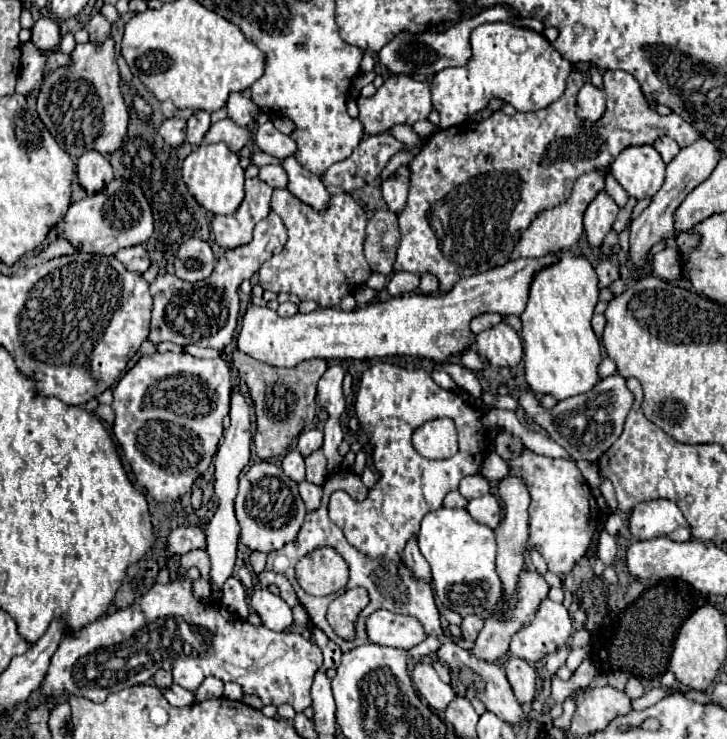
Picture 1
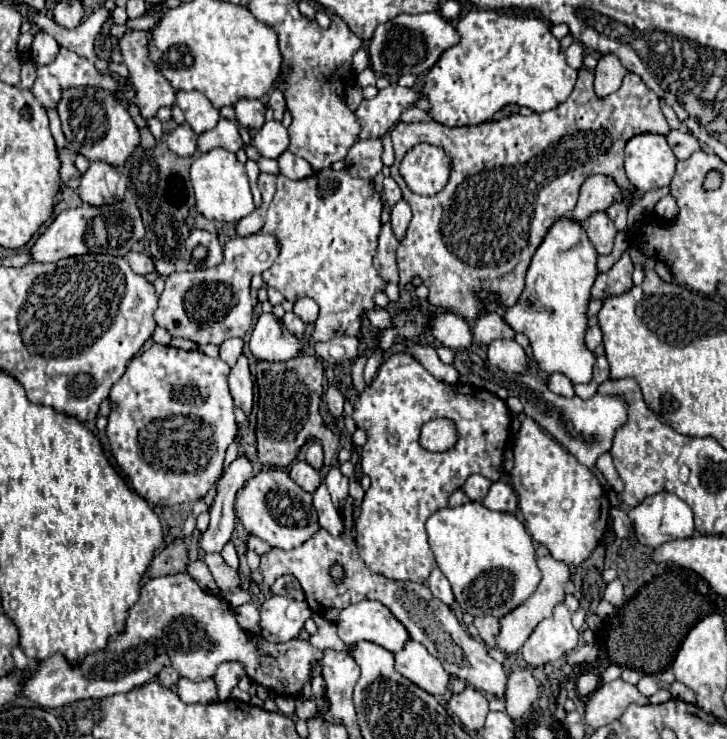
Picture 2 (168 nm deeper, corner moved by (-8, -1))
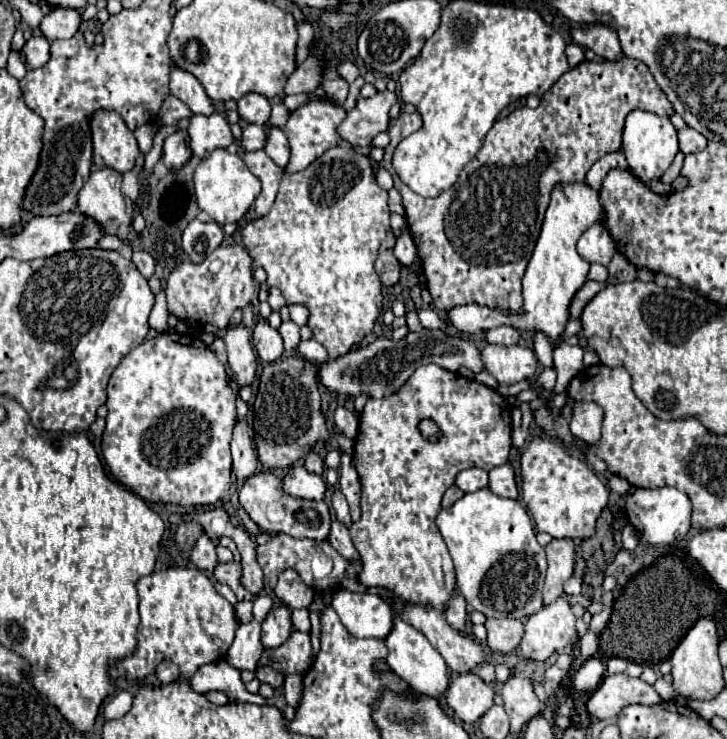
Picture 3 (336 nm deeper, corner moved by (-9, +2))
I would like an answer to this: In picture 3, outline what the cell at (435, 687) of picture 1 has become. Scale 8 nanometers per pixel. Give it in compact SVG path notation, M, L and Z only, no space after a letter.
M395 619L393 631L385 639L385 645L389 649L387 663L403 681L407 681L415 691L427 693L427 695L437 697L437 699L443 697L443 693L449 687L447 665L445 665L445 659L431 647L431 643L427 641L427 637L421 631L417 631L413 625L409 625L401 619Z

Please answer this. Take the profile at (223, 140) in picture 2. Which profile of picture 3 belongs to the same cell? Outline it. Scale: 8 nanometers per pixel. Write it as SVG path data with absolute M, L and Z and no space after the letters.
M213 113L209 117L193 115L187 129L189 145L197 157L207 157L217 147L229 147L235 139L225 115Z

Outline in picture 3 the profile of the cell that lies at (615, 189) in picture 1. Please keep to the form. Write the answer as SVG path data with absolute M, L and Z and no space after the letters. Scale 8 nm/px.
M623 57L617 63L609 61L581 61L577 67L569 69L543 97L537 109L521 107L509 113L507 117L493 123L489 133L483 139L477 155L463 167L457 183L443 191L439 197L425 199L413 193L395 173L391 165L391 157L399 141L415 133L423 119L415 113L401 113L391 121L387 133L391 137L389 147L385 147L383 167L391 173L395 181L395 189L401 191L405 217L409 231L413 235L417 255L423 265L423 275L427 279L427 289L433 297L433 307L439 311L449 311L457 305L479 305L489 309L505 309L505 311L521 311L521 279L525 267L535 249L535 241L541 231L541 223L545 217L545 209L551 201L551 191L557 185L583 181L587 171L595 161L599 161L607 153L621 151L623 125L631 111L641 109L665 117L673 113L671 103L657 87L653 75L647 65L637 59Z

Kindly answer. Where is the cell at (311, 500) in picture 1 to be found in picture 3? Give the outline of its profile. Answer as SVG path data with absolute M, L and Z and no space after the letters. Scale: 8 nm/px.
M337 519L331 521L331 531L329 531L329 537L327 537L327 539L329 539L331 547L333 547L337 553L341 553L347 561L357 561L357 559L359 559L359 553L357 553L357 549L353 547L349 529L347 529L341 521L337 521Z

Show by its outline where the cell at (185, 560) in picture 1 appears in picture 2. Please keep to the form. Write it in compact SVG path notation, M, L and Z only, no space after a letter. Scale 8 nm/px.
M206 554L204 562L210 568L210 572L222 592L234 592L234 590L242 588L242 580L240 580L238 570L230 568L220 554Z

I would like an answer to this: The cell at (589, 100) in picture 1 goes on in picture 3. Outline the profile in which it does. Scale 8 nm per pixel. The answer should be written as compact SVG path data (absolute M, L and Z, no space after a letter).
M589 25L583 29L575 29L571 31L571 39L575 39L575 43L579 43L581 47L595 51L595 55L605 61L615 63L623 59L617 35L611 29L605 29L605 25Z

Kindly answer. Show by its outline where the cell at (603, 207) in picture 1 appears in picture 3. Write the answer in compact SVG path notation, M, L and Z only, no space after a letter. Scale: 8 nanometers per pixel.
M595 223L581 235L577 243L577 251L589 263L609 265L615 253L615 241L603 223Z

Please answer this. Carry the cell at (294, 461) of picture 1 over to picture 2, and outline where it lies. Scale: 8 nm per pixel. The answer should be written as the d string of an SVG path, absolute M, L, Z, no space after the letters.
M304 460L292 462L288 474L290 474L290 478L292 478L302 490L306 490L306 492L310 492L310 494L312 494L312 492L320 486L320 482L322 482L320 474L318 474L308 462L304 462Z

